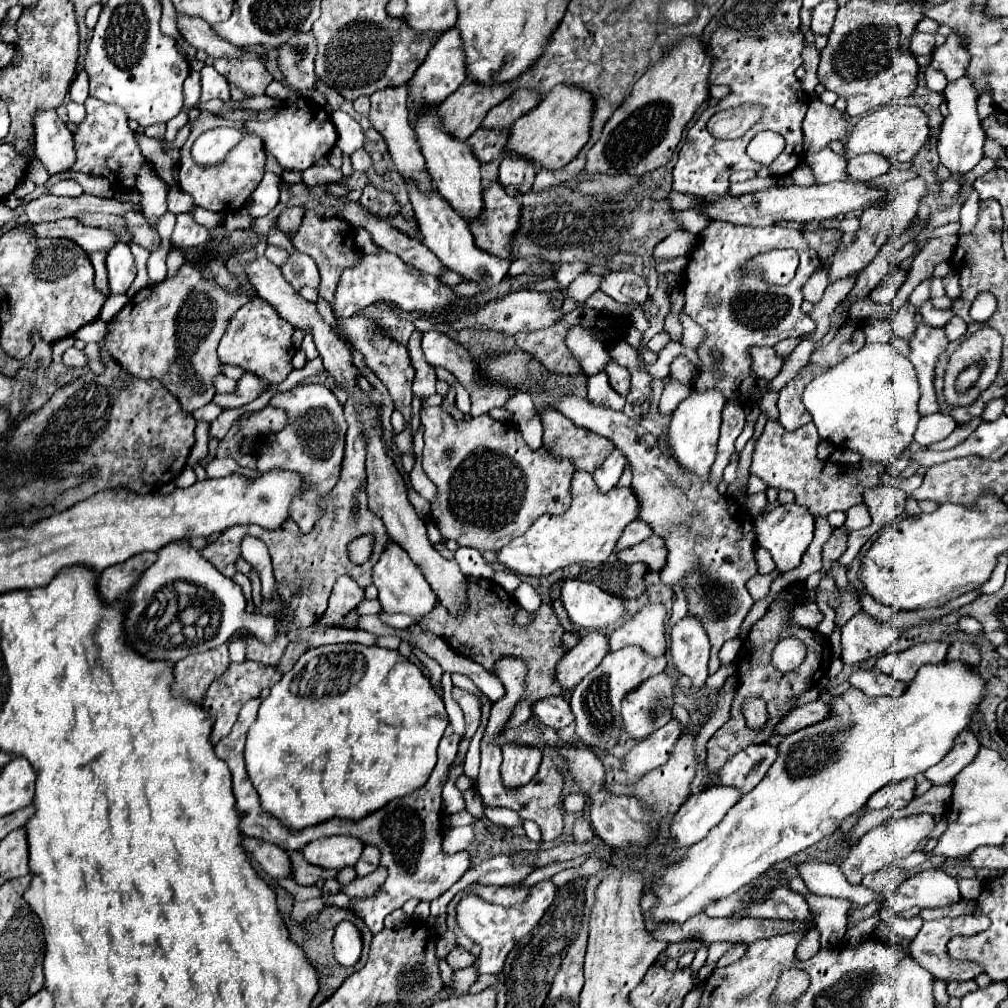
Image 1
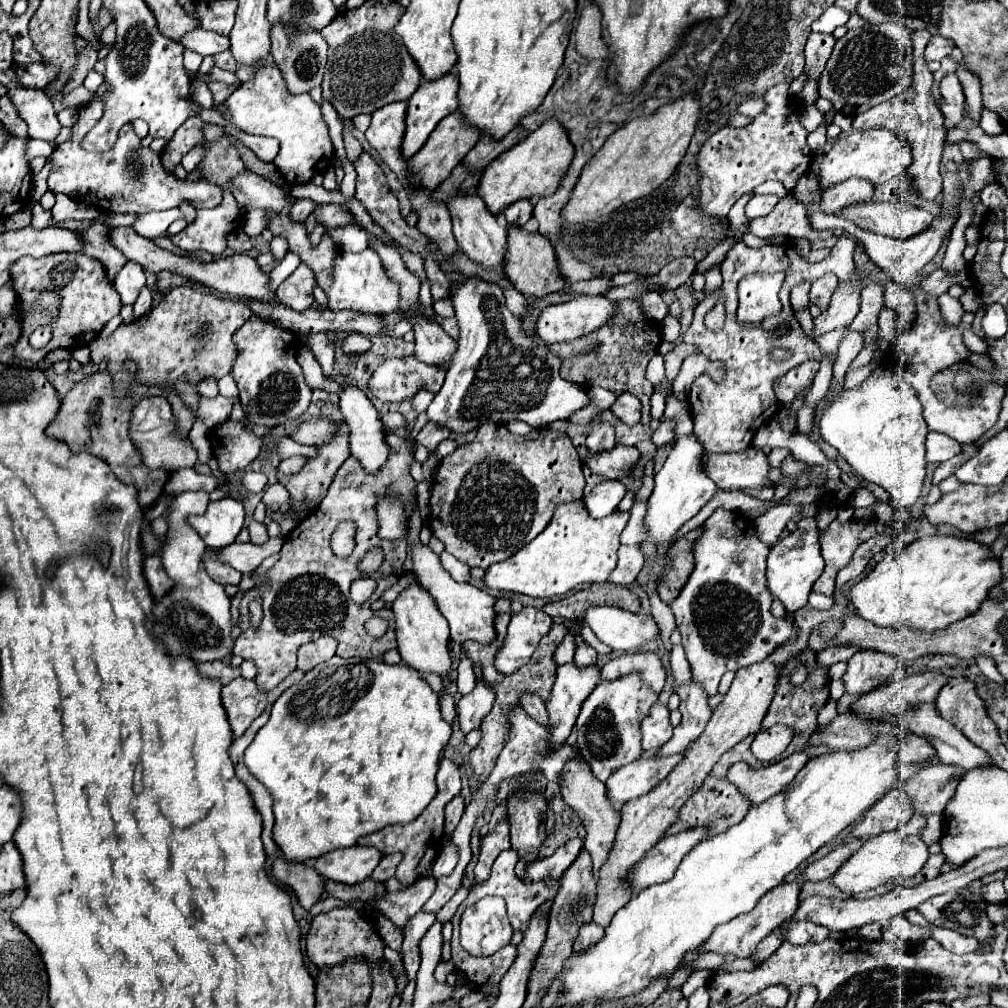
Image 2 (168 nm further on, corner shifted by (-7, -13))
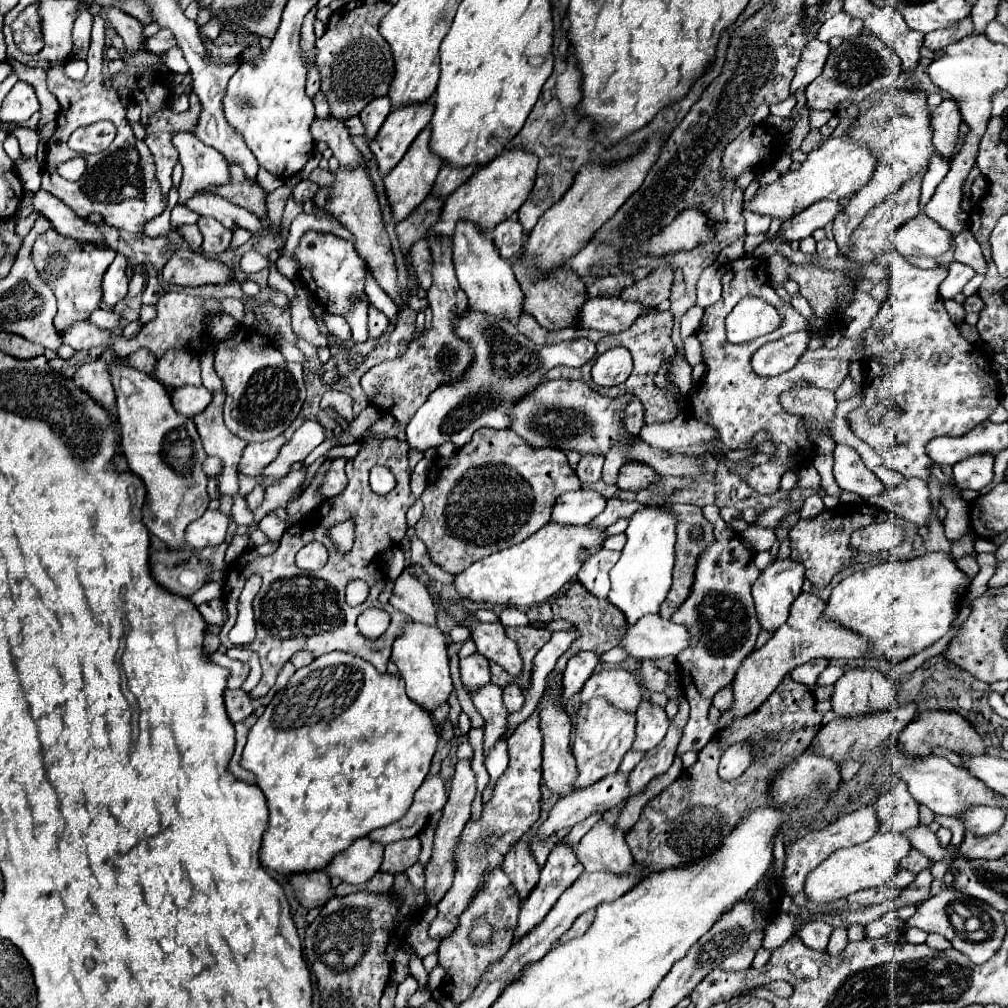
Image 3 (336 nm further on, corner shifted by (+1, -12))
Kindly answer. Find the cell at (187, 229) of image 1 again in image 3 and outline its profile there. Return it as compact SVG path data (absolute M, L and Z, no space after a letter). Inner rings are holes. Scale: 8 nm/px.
M200 217L198 227L204 235L203 254L209 258L219 259L219 255L230 245L232 231L224 229L224 225L220 225L220 221L216 221L214 217Z

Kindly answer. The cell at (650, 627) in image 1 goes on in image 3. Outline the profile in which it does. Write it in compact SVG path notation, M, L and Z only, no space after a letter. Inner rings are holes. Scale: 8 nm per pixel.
M604 669L586 681L580 693L580 703L588 703L594 697L604 697L616 709L634 713L642 701L642 685L630 671Z

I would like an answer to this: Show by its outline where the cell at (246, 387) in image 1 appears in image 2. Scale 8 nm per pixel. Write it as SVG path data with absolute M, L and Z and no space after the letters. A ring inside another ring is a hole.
M216 396L212 400L202 398L200 400L200 418L206 422L208 428L216 428L220 422L226 422L230 418L234 400L226 396Z

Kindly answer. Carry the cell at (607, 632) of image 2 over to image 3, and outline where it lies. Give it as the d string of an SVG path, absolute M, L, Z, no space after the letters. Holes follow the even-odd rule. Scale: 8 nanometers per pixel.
M648 615L642 617L636 625L628 627L622 637L622 647L628 651L628 655L644 661L644 659L658 659L658 657L676 657L690 645L690 633L684 625L664 621L660 615Z

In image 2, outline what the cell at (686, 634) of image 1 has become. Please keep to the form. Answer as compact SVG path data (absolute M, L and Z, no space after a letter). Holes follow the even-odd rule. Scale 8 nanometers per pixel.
M694 678L678 688L682 722L674 728L674 736L660 748L658 754L680 754L696 736L702 734L712 710L708 706L708 694Z

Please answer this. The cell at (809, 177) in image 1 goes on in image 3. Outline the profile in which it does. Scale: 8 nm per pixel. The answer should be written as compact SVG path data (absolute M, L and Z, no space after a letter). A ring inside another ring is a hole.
M896 251L886 253L876 263L884 265L890 273L890 293L878 315L872 319L870 327L860 335L860 339L850 339L842 335L836 349L820 347L816 351L806 351L800 361L866 361L868 377L864 381L866 389L862 389L862 403L846 415L846 423L856 437L868 443L882 457L888 469L904 477L918 477L926 481L930 477L930 469L936 465L926 453L926 443L938 435L960 437L974 429L980 421L986 421L1000 403L1000 383L992 377L992 367L984 351L962 337L962 333L950 321L950 315L944 309L944 299L938 295L938 285L946 277L946 269L916 269L908 265L904 257ZM882 399L890 399L900 411L890 411L882 421L874 423L870 421L868 411Z

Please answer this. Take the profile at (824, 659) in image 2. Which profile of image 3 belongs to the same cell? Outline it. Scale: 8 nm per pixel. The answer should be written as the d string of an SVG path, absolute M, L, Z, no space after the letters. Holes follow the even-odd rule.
M812 659L812 661L808 661L808 663L800 665L800 667L796 667L796 669L790 673L790 677L792 677L794 681L798 681L798 683L804 683L804 685L812 687L812 685L816 683L818 675L826 669L826 665L828 665L828 659Z

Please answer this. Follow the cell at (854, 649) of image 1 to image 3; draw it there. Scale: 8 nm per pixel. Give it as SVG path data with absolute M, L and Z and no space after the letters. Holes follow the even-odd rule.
M872 667L850 669L834 685L832 711L836 717L860 717L894 709L898 705L892 683Z

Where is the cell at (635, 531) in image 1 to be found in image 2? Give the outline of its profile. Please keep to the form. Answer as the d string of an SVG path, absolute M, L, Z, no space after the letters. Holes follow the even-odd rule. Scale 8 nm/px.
M620 546L618 550L618 566L610 574L608 582L630 586L644 564L644 552L640 546Z

